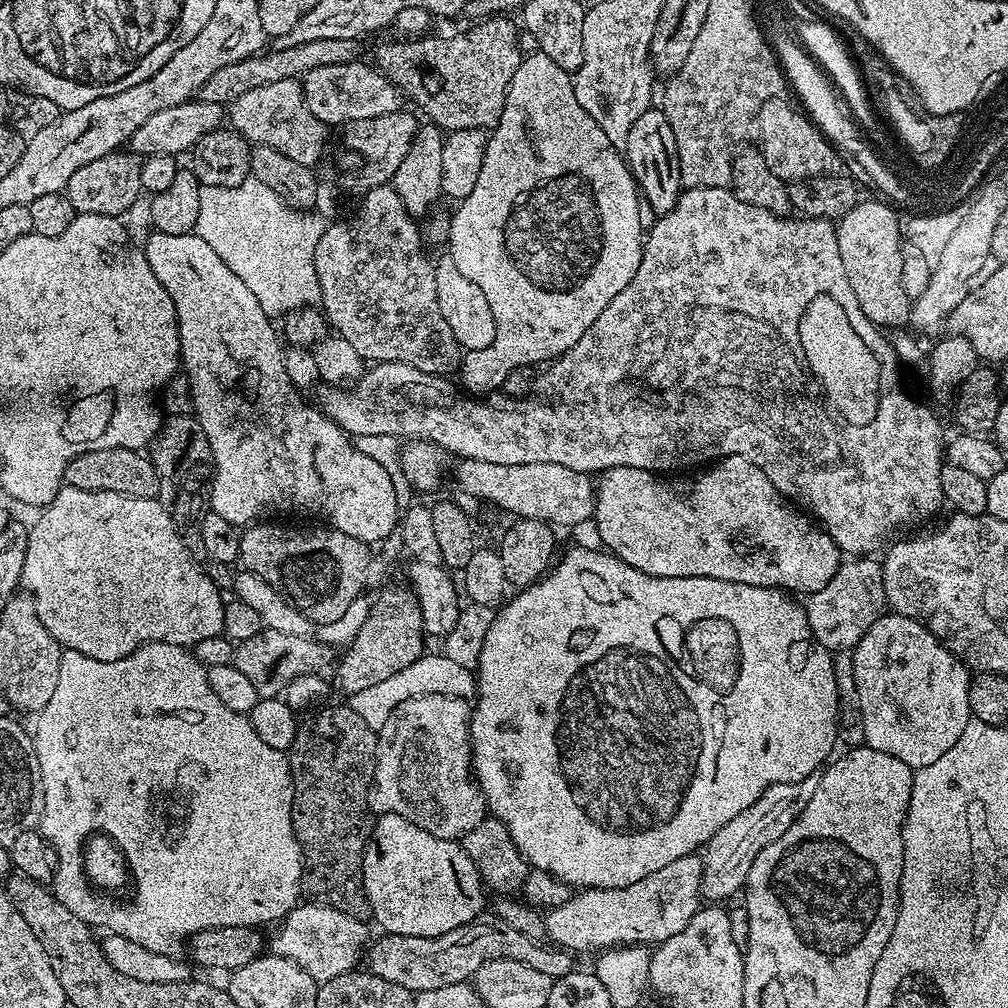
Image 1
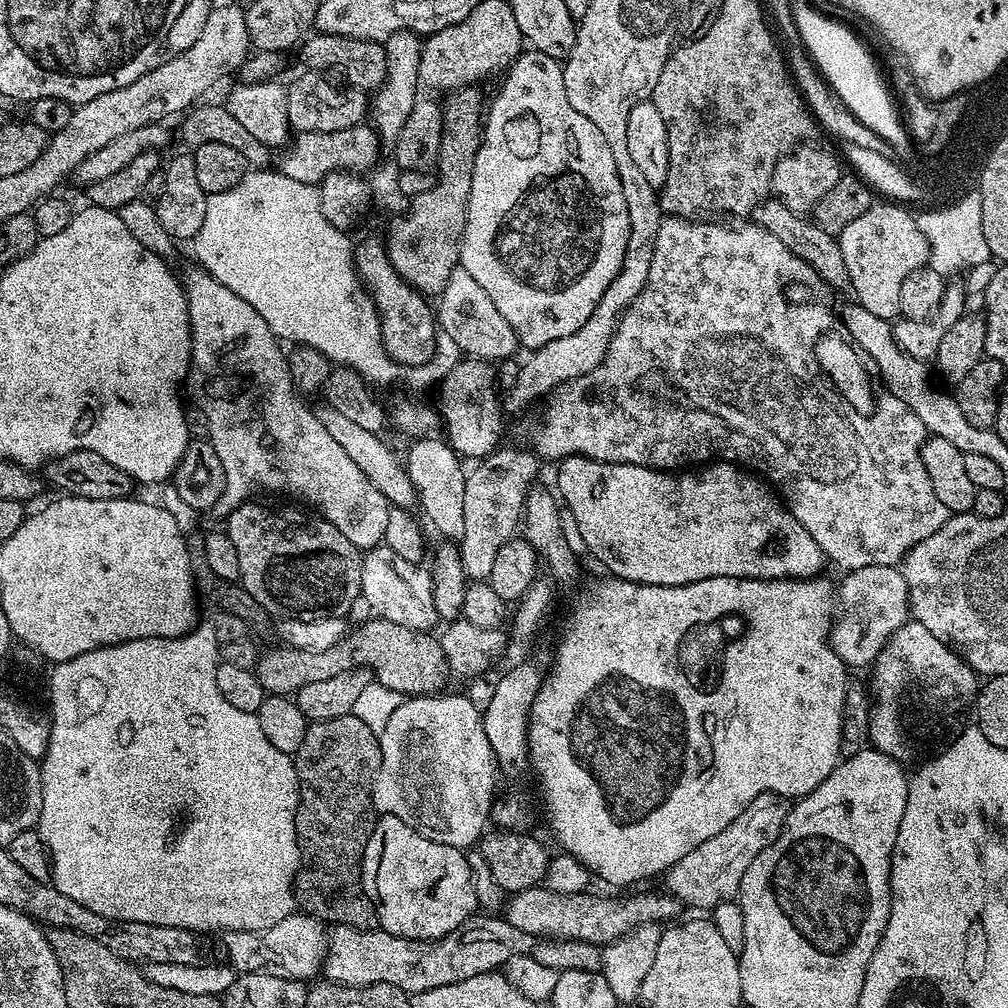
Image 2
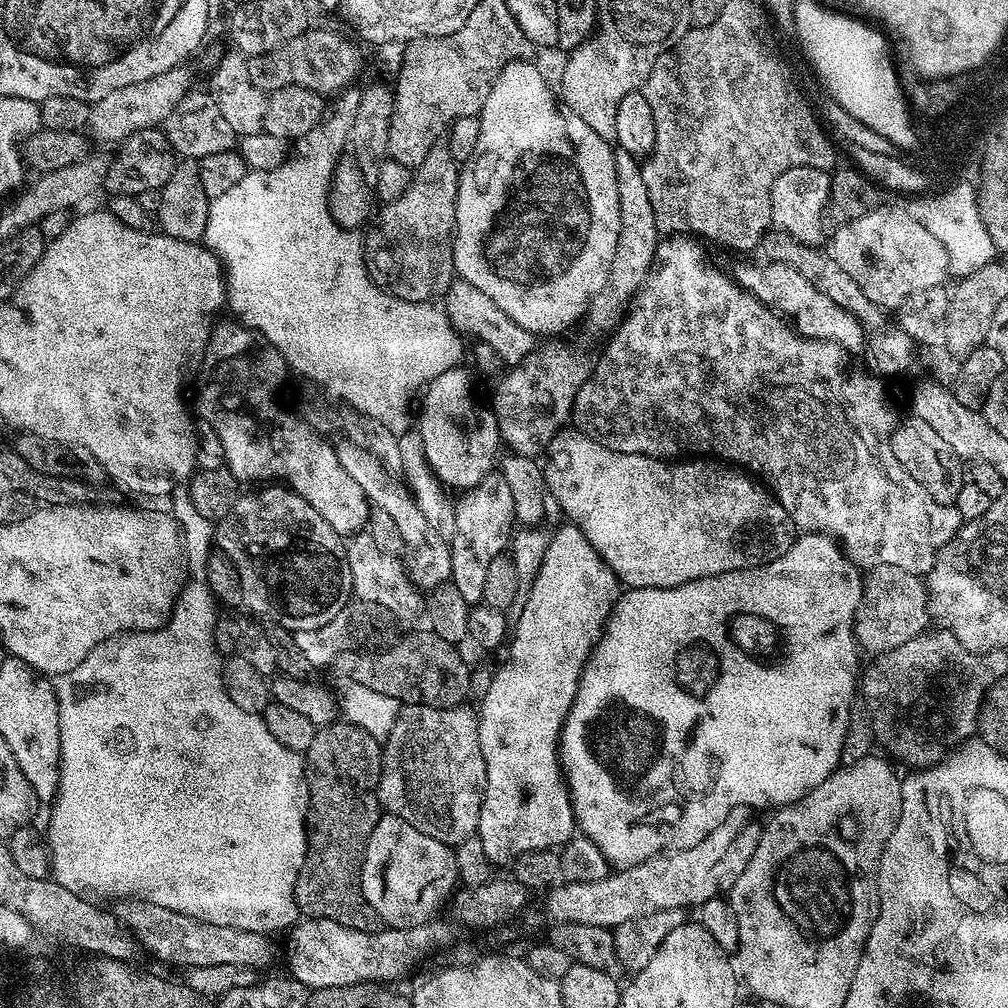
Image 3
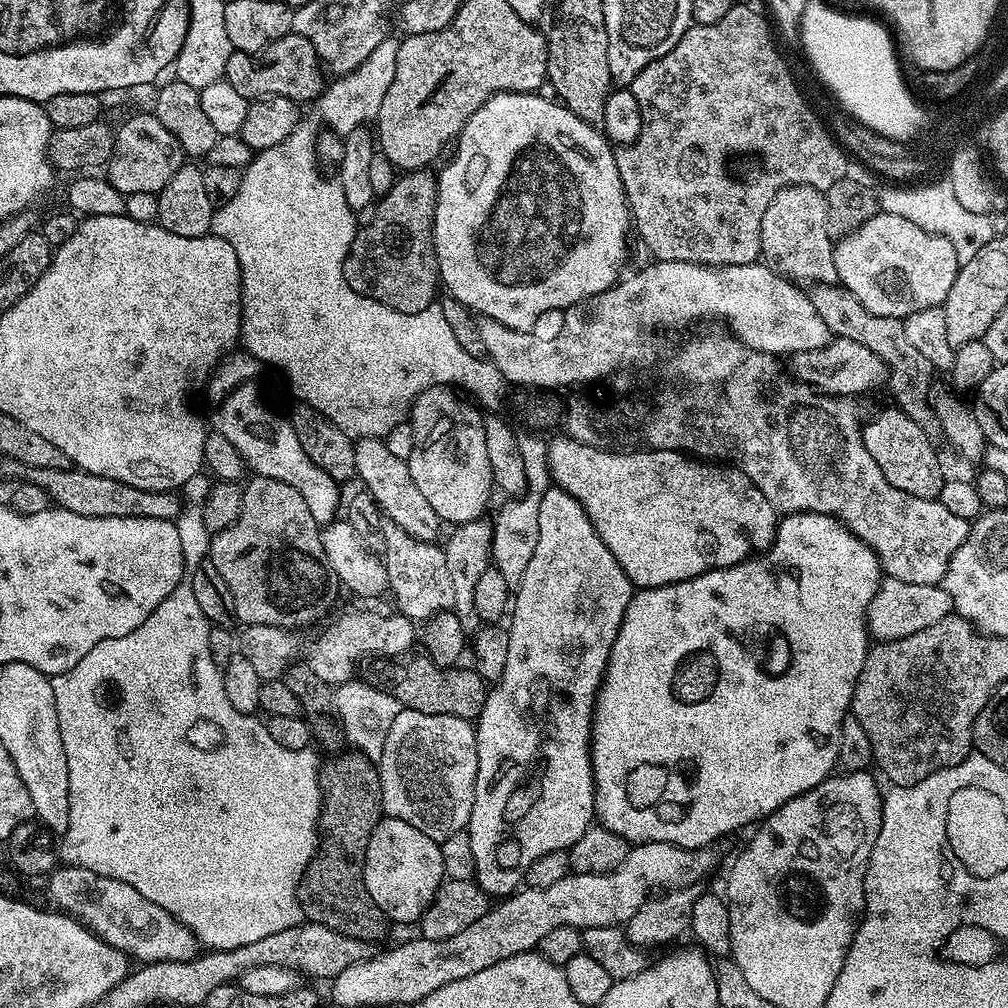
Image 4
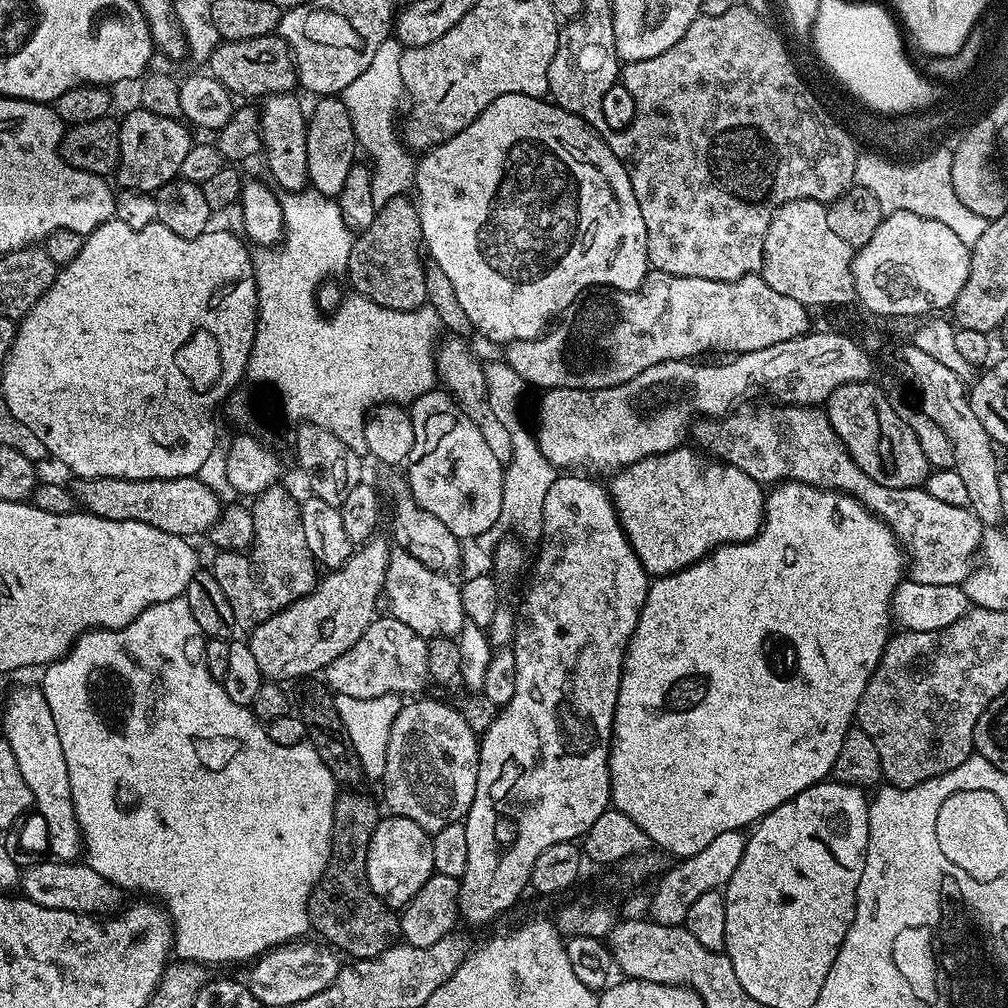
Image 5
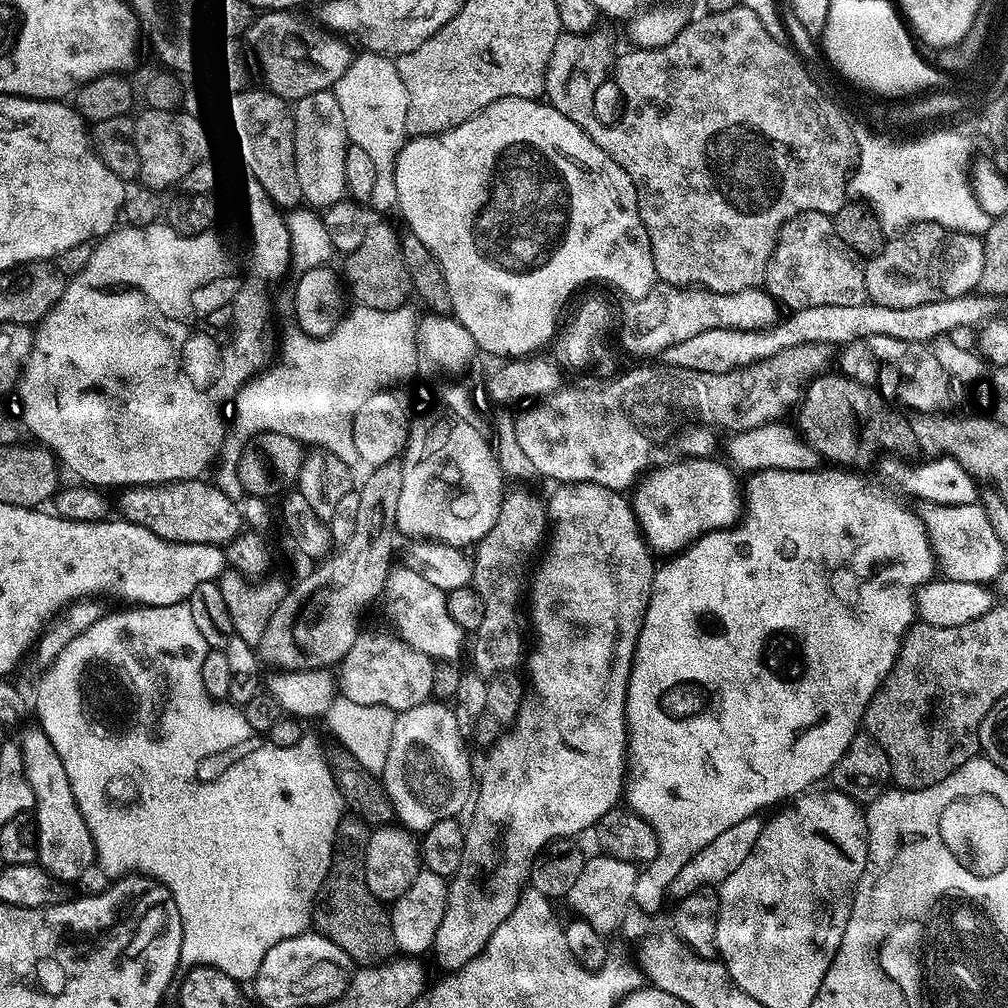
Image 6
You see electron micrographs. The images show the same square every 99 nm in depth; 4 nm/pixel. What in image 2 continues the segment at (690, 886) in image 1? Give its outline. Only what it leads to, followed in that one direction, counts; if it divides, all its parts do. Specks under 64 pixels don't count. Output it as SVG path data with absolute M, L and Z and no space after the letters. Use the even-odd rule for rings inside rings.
M543 886L527 888L521 892L511 893L507 897L508 905L502 911L503 919L510 922L510 926L518 926L518 930L526 930L526 934L534 934L557 940L582 940L597 946L603 946L634 930L637 924L660 924L673 919L678 904L673 897L660 892L648 892L645 896L592 896L591 891L559 896Z

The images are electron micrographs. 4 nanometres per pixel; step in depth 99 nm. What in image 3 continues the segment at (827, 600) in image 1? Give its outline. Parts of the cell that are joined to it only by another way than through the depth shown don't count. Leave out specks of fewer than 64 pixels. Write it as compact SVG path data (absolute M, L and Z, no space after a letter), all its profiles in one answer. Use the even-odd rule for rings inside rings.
M878 566L863 577L860 605L852 621L852 634L857 645L871 654L889 652L902 642L910 642L930 624L926 584L915 572L902 570L902 566Z

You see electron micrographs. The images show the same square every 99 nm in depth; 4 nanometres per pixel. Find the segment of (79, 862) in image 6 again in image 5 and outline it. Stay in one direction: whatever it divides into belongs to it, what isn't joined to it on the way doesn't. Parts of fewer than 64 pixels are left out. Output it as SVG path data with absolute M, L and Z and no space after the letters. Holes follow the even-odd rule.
M16 688L8 696L8 709L4 712L3 739L14 750L14 758L18 758L18 770L22 770L22 778L26 778L26 786L30 786L35 811L40 811L44 819L44 828L48 831L48 848L53 857L65 862L76 862L82 856L82 837L76 821L74 802L70 794L70 774L66 770L66 757L62 754L62 742L58 739L58 726L54 726L54 714L50 714L50 706L46 702L43 691L36 688Z

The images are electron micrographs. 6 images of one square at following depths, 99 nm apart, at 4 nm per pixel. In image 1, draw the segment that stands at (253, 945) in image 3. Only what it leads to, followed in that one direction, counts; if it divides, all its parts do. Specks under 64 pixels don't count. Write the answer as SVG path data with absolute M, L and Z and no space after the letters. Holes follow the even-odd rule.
M301 902L283 917L281 924L284 925L272 940L271 955L294 962L318 982L353 971L370 944L369 925L350 914L342 914L342 910L334 910L334 906Z

